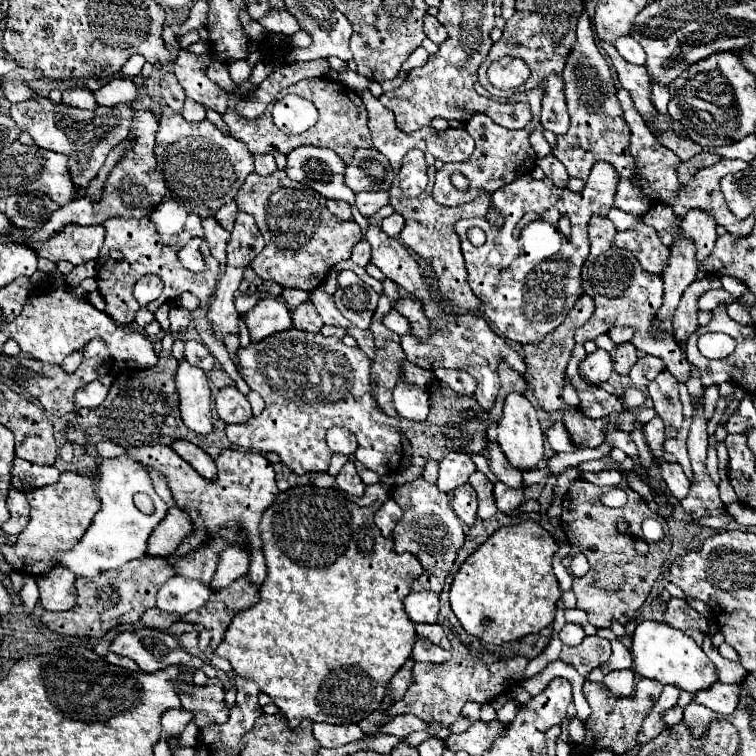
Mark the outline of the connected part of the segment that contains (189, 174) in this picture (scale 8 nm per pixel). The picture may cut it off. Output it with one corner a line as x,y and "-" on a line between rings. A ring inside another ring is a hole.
163,108
155,136
155,156
157,170
167,182
171,196
191,210
203,204
209,212
217,212
221,206
235,200
239,186
253,172
253,154
243,142
231,134
223,134
209,120
199,124
187,122
171,108

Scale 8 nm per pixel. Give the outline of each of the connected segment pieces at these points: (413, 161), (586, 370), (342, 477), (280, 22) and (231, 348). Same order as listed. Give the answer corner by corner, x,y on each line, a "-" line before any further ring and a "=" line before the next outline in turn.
411,150
407,154
407,162
401,164
399,180
401,180
401,190
407,196
419,196
425,190
429,178
427,178
425,156
421,150
=
597,348
593,354
589,354
589,356
579,364
579,372
581,372
583,376
587,376
593,384
601,384
601,382
609,380
611,372
613,372
613,360
611,360
609,352
=
347,462
341,472
337,474
337,486
345,492
345,494
351,494
351,496
363,496
365,494
365,484
363,480
357,476
357,470
355,470
355,464
353,462
=
269,10
263,18
259,18
259,24
267,30
267,32
279,32
285,36
291,36
299,30
299,24
295,22
295,18
291,14
287,14
287,10
=
230,334
225,338
224,342
227,351
230,355
230,358
233,360
233,362
238,365
238,358
237,358
237,351
240,347
240,342
239,342
239,336
238,334

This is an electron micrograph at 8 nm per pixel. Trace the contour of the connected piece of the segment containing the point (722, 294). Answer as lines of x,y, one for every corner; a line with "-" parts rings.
719,288
719,290
709,290
707,294
703,294
703,298
699,298
699,308
701,310
713,310
717,304
727,302
731,304
735,300
735,296
731,296
727,290

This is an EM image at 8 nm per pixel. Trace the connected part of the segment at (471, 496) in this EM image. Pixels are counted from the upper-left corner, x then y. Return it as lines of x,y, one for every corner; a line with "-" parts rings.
465,482
463,486
457,486
451,494
451,504
455,514
467,524
473,526
475,518
477,518
477,494
473,490
473,486
469,486
469,482

